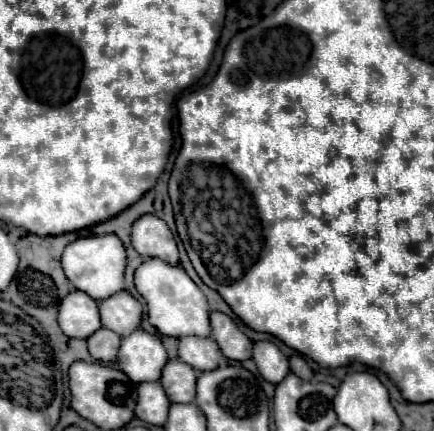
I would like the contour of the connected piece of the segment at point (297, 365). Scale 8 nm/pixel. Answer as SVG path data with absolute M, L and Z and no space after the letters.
M291 356L291 372L297 374L301 380L311 380L313 372L309 364L303 360L303 356Z

